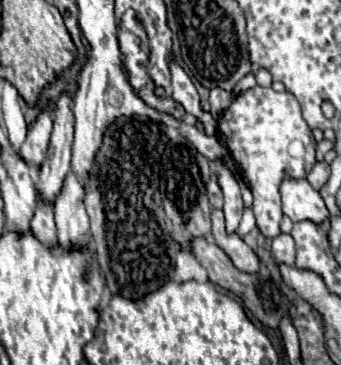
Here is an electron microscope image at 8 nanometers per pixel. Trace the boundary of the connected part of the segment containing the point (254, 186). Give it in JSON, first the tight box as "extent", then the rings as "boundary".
{"extent":[218,86,316,238],"boundary":[[[254,86],[238,94],[228,110],[218,120],[218,136],[230,150],[242,176],[252,190],[252,208],[256,224],[266,238],[280,234],[282,206],[280,206],[280,182],[284,178],[306,178],[314,166],[316,140],[310,126],[302,118],[298,100],[290,92],[276,92],[272,88]]]}

